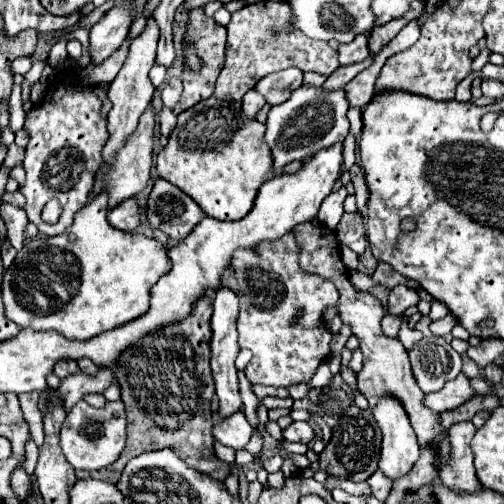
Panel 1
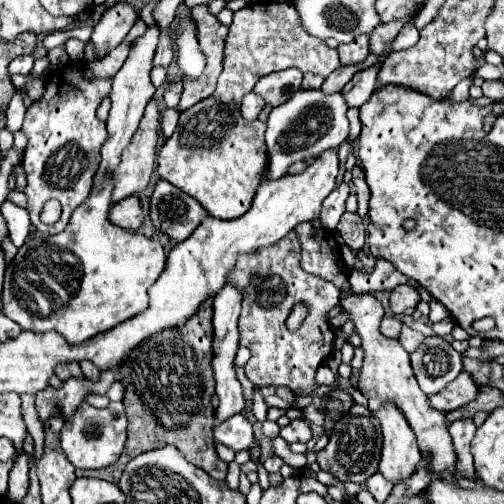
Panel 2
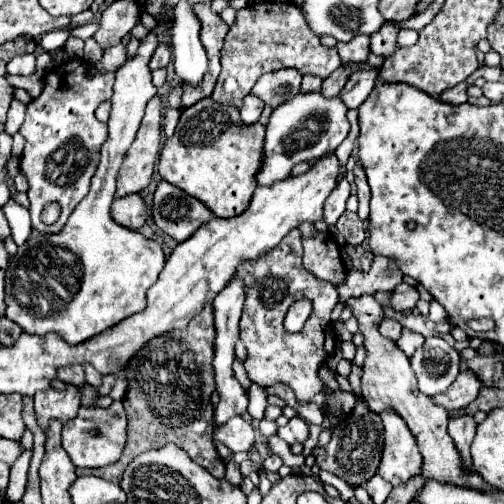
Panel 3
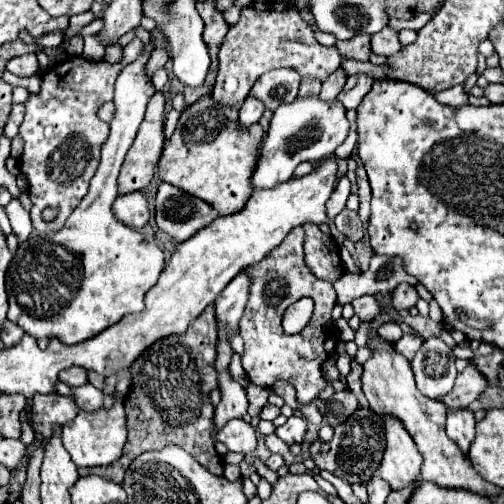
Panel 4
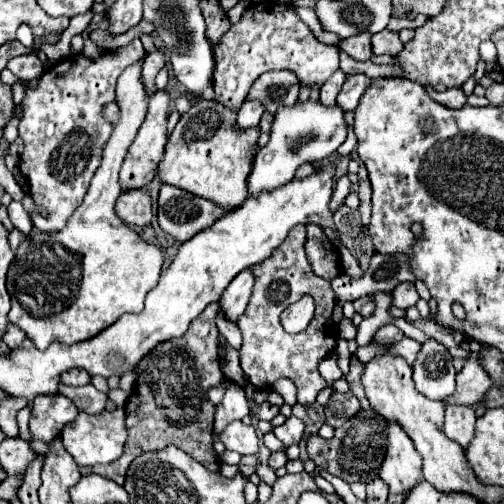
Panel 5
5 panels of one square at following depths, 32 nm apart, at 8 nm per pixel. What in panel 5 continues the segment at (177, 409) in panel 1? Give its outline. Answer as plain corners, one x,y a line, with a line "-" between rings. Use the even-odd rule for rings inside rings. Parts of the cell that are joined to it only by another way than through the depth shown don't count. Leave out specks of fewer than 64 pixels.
210,304
196,320
190,322
190,328
180,338
170,338
156,348
152,348
138,364
136,364
136,386
126,402
126,428
128,440
124,446
124,454
120,462
112,462
106,466
80,468
80,474
100,474
116,484
124,484
124,476
134,458
148,450
162,450
170,444
182,448
190,456
194,456
200,464
204,464
212,472
220,472
220,458
212,448
214,432
214,406
210,400
196,400
208,388
220,384
222,372
218,366
218,346
220,334
216,328
216,312
218,304

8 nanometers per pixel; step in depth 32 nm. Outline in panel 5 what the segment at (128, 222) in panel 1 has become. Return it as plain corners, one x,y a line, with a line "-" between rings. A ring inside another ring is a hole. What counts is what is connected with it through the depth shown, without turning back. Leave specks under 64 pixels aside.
132,190
120,194
114,210
116,216
128,226
146,226
152,220
152,204
146,190

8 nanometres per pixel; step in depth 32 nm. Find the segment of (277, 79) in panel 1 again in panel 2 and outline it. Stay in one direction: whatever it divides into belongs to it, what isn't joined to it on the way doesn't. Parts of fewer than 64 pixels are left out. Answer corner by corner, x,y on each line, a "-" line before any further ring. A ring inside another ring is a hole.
288,68
288,70
280,70
276,74
268,74
262,76
256,86
254,92
260,94
266,104
270,106
280,106
282,102
288,100
288,96
292,96
292,92
296,92
302,86
302,72
298,68

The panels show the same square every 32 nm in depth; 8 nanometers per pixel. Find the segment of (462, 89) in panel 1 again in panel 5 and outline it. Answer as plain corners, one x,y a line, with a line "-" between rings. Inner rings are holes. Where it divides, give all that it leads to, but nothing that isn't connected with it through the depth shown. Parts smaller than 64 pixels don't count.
426,86
426,92
440,104
448,104
450,108
462,108
466,104
466,94
462,92
462,88
450,88
444,92
436,92
430,86

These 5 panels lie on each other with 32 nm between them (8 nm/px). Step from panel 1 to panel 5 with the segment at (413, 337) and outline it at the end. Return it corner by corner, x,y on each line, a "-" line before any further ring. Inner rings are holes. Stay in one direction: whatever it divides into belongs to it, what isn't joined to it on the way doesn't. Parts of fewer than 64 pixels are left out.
404,336
400,342
388,346
388,350
390,350
390,352
396,352
398,356
404,356
404,358
412,364
412,360
416,360
416,352
420,350
420,342

